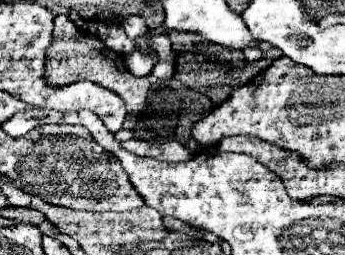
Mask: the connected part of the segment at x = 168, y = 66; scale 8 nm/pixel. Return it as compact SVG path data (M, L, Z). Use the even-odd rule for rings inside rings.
M166 61L166 63L158 63L158 65L154 67L152 75L154 75L156 79L170 79L170 77L174 75L174 65L172 65L170 61Z

